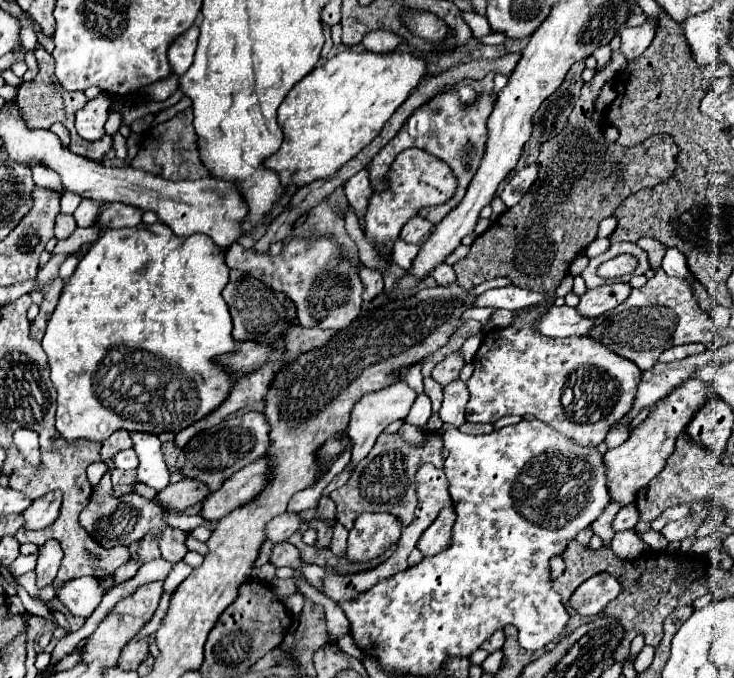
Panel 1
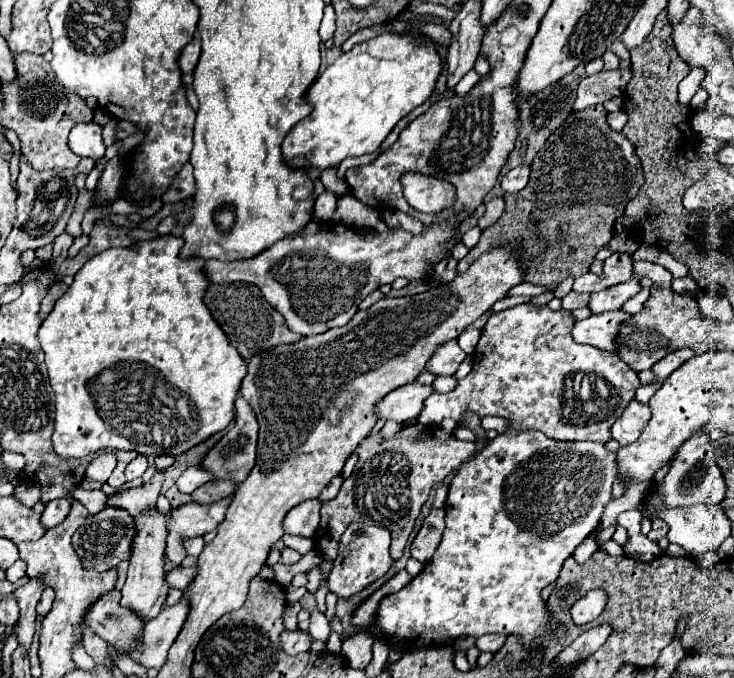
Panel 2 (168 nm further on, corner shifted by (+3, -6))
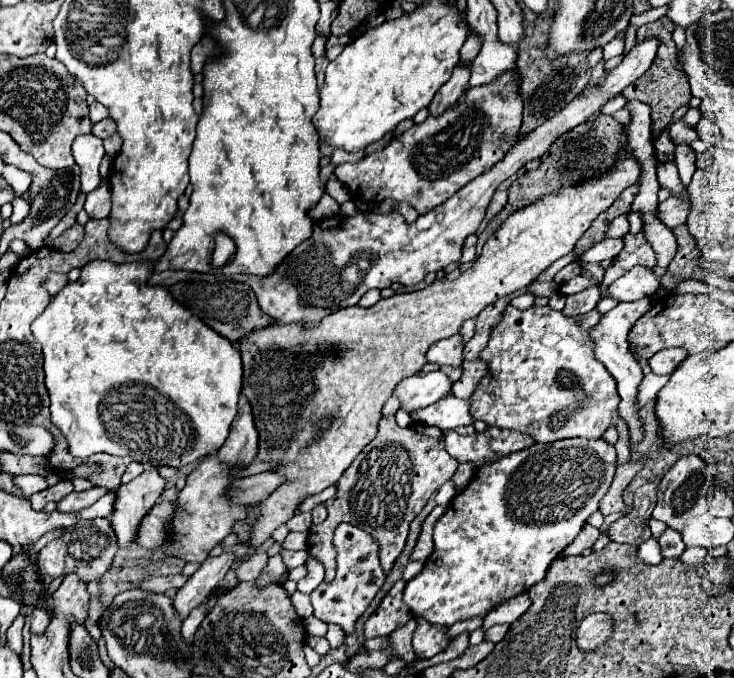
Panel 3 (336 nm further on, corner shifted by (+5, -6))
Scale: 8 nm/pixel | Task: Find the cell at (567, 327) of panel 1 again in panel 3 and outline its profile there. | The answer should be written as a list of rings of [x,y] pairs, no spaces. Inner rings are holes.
[[[645,297],[641,301],[631,301],[631,303],[619,303],[615,309],[605,313],[603,319],[599,321],[599,325],[595,325],[593,331],[591,331],[591,337],[593,337],[593,343],[595,343],[595,357],[609,369],[609,373],[617,381],[617,391],[619,391],[619,397],[621,397],[619,417],[627,423],[627,429],[629,429],[629,449],[633,449],[643,439],[643,421],[641,421],[639,407],[637,407],[637,391],[639,391],[637,387],[643,379],[643,371],[641,371],[639,361],[629,353],[627,335],[629,335],[631,327],[635,325],[635,321],[639,317],[643,317],[651,307],[653,307],[651,297]]]

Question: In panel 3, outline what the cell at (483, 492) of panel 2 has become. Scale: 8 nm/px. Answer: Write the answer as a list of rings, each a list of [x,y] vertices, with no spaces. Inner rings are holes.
[[[575,437],[575,439],[563,439],[563,441],[555,441],[555,443],[547,443],[547,445],[541,445],[541,443],[535,443],[531,447],[527,447],[525,451],[517,451],[517,453],[511,453],[507,457],[501,457],[499,461],[491,463],[489,467],[481,467],[475,475],[475,479],[471,481],[471,485],[467,487],[467,491],[461,491],[447,507],[447,511],[443,513],[443,517],[437,521],[435,525],[435,533],[433,533],[433,541],[435,541],[435,549],[431,553],[431,557],[427,559],[425,563],[425,569],[413,577],[407,585],[405,585],[405,593],[403,593],[403,601],[411,607],[411,613],[415,617],[423,617],[425,621],[429,623],[435,623],[435,625],[445,625],[445,627],[451,627],[453,623],[457,621],[463,621],[463,619],[469,619],[469,617],[475,617],[475,615],[487,615],[491,609],[495,609],[499,603],[503,603],[505,599],[511,599],[523,591],[527,591],[529,587],[533,587],[535,583],[539,583],[551,561],[557,559],[557,555],[579,535],[581,527],[585,525],[587,517],[591,513],[595,513],[599,509],[599,501],[601,497],[607,493],[611,481],[613,481],[613,473],[615,473],[615,457],[617,457],[617,451],[613,445],[609,445],[607,441],[603,439],[583,439],[583,437]]]

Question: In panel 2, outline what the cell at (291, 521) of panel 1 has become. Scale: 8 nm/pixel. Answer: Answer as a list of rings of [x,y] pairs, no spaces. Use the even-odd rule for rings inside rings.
[[[311,499],[299,503],[295,509],[291,509],[283,519],[283,531],[287,535],[301,535],[301,537],[313,537],[319,527],[319,509],[321,501]]]

